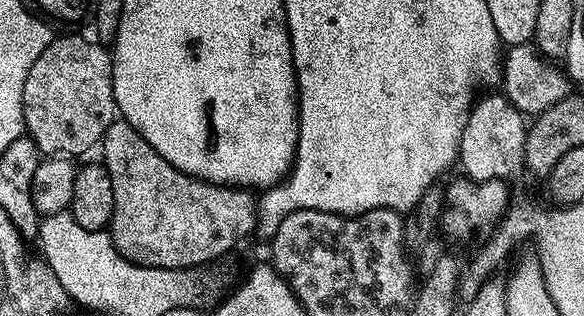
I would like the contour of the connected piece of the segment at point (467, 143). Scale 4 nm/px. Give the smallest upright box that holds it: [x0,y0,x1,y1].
[458,91,528,181]

